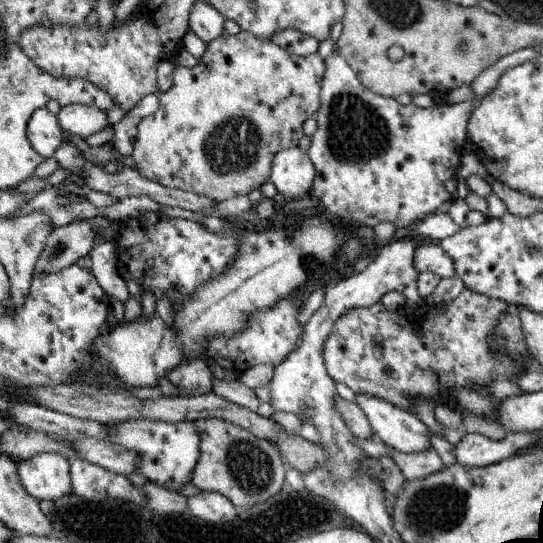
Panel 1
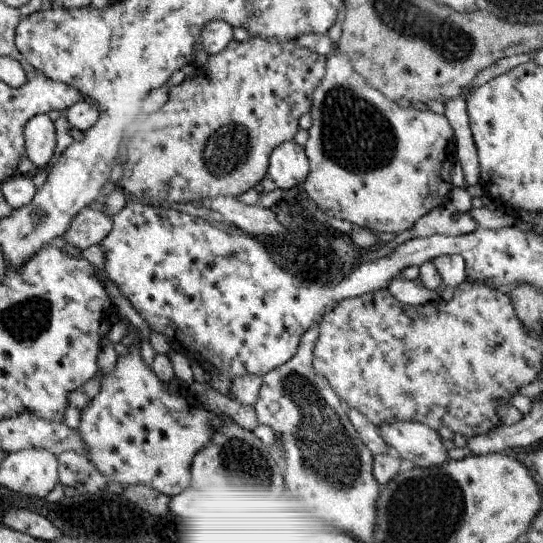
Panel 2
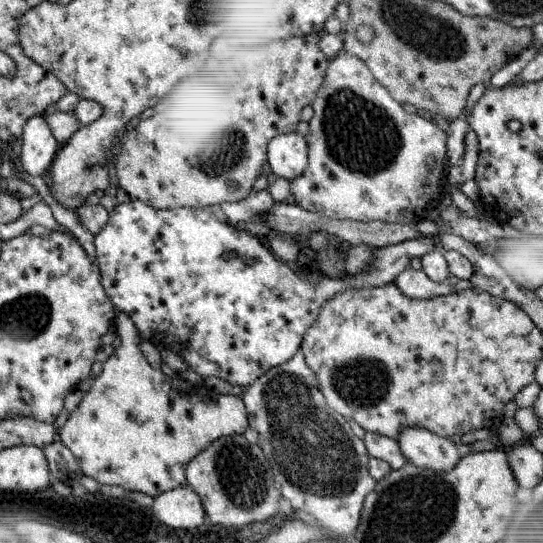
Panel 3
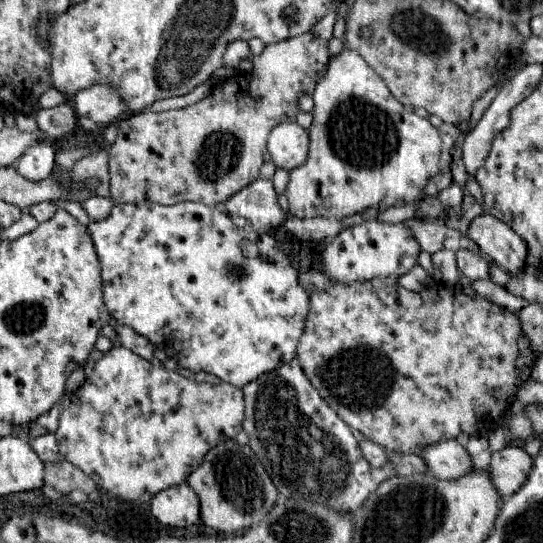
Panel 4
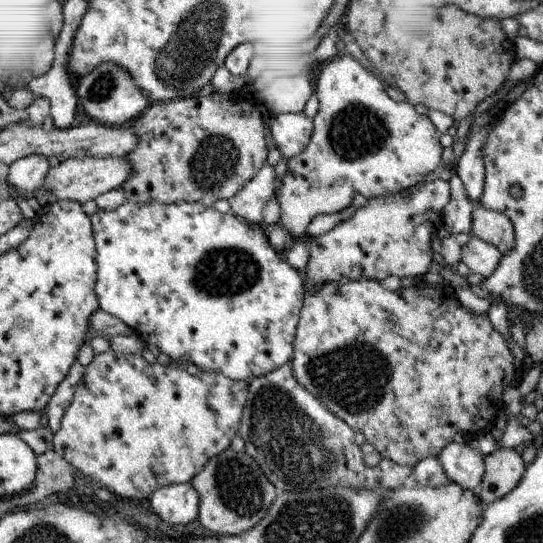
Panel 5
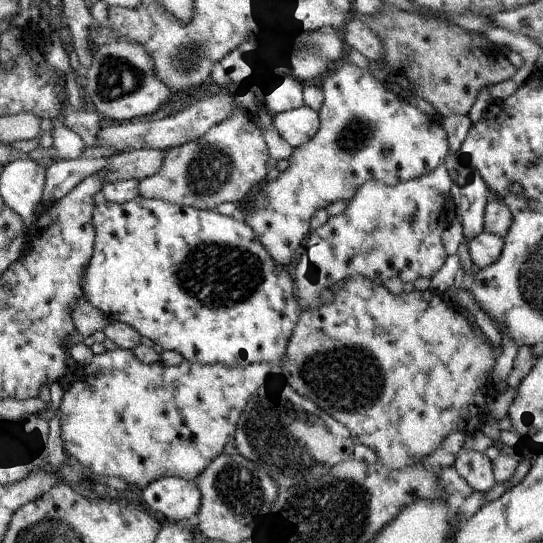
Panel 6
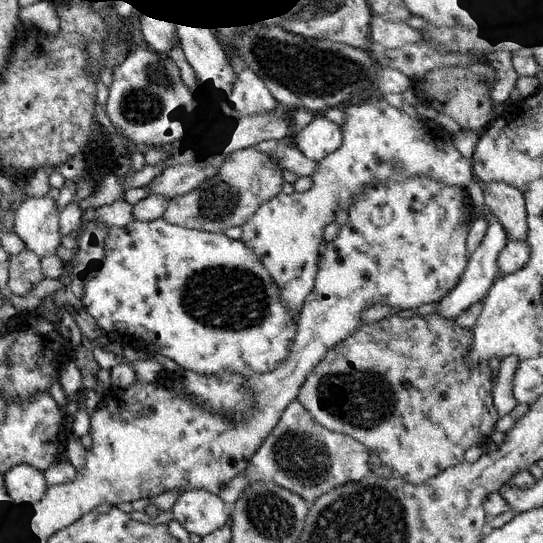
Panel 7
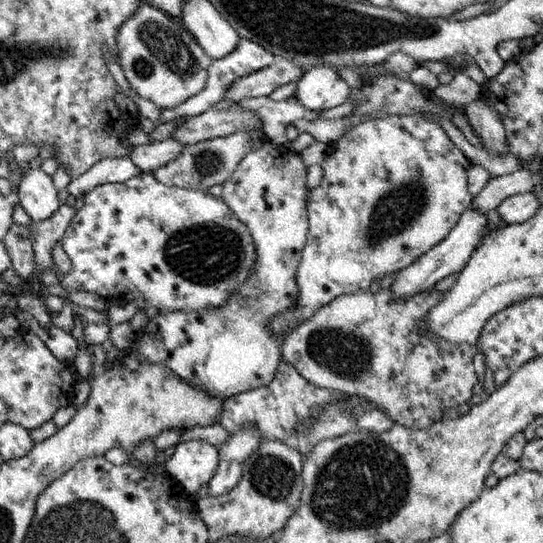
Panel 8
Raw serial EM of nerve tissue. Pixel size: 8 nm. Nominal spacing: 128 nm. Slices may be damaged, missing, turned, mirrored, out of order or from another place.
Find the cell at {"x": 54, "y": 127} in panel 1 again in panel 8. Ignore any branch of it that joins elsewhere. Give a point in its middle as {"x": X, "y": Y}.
{"x": 34, "y": 188}

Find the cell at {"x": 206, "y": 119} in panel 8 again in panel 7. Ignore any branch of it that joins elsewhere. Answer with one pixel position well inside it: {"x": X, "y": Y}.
{"x": 174, "y": 181}

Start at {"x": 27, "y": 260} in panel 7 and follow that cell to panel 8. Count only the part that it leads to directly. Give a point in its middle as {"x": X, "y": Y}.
{"x": 18, "y": 239}

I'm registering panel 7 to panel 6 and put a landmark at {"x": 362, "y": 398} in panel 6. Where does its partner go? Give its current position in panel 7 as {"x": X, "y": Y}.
{"x": 384, "y": 415}

